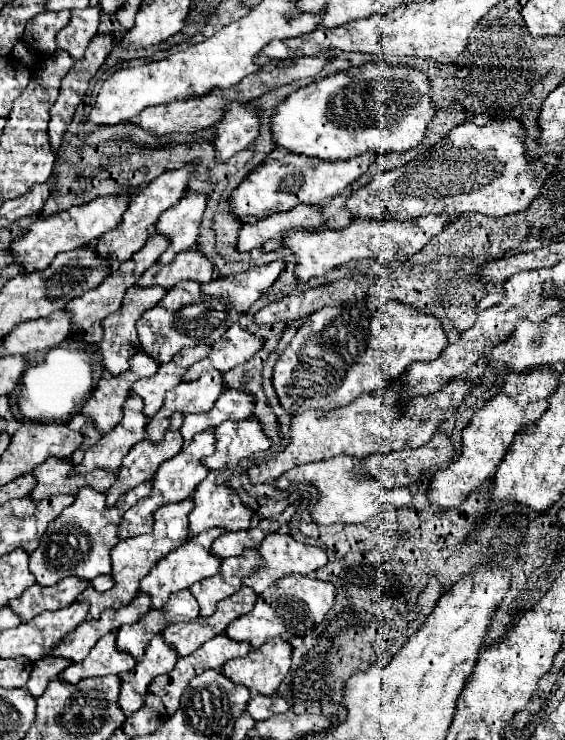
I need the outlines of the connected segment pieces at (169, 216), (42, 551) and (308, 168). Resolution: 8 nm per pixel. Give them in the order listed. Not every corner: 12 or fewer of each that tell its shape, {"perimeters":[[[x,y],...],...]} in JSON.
{"perimeters":[[[186,193],[154,229],[170,241],[158,259],[196,245],[206,195]],[[150,481],[106,507],[80,489],[30,553],[42,587],[110,573],[124,513]],[[266,159],[230,193],[242,223],[320,205],[368,171],[350,161]]]}

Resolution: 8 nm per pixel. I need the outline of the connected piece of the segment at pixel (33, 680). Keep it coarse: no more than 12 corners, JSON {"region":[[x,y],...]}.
{"region":[[42,657],[30,673],[28,693],[34,699],[58,679],[70,661]]}

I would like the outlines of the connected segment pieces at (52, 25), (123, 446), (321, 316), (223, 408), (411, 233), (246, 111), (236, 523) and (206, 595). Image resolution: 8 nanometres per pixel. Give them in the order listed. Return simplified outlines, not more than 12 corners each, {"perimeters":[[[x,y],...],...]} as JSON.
{"perimeters":[[[46,11],[28,21],[22,41],[40,55],[54,37],[70,11]],[[130,395],[122,421],[86,451],[72,473],[116,471],[146,439],[142,401]],[[398,301],[320,309],[274,365],[278,403],[386,389],[446,333]],[[226,389],[208,413],[208,427],[244,421],[252,415],[252,397]],[[354,219],[290,231],[298,283],[352,261],[412,257],[448,219]],[[230,103],[212,139],[216,161],[228,161],[258,137],[260,117]],[[208,473],[192,495],[188,535],[242,531],[254,513]],[[216,573],[190,587],[200,617],[242,587],[240,577]]]}

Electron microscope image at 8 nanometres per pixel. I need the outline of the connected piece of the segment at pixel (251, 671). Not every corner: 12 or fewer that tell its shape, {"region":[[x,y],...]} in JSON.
{"region":[[280,637],[222,673],[236,685],[274,695],[292,661]]}

